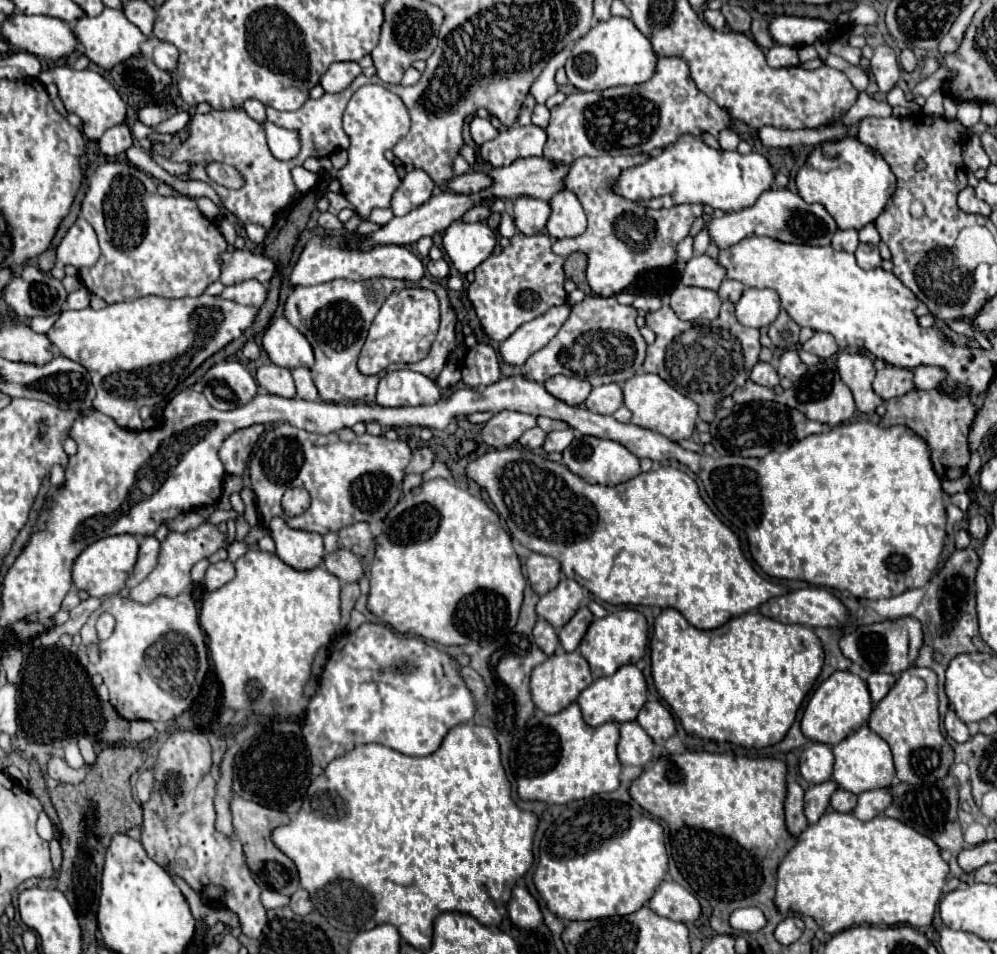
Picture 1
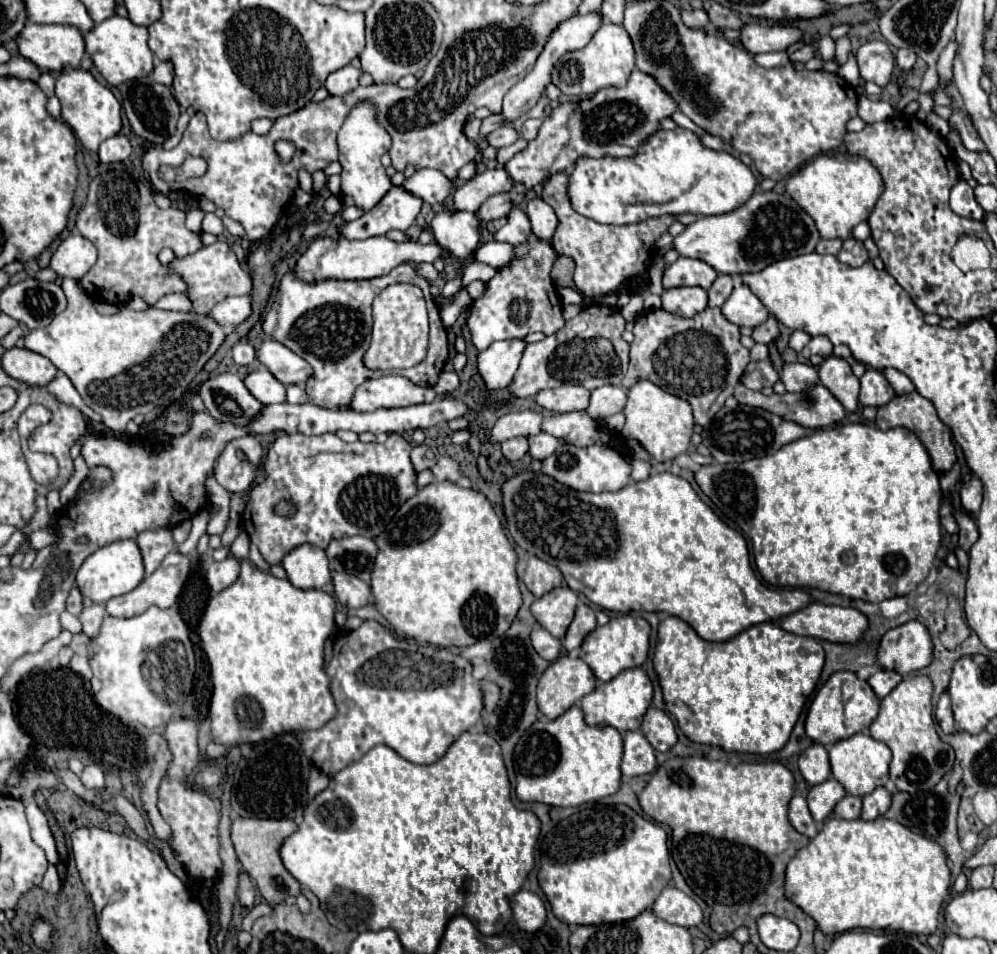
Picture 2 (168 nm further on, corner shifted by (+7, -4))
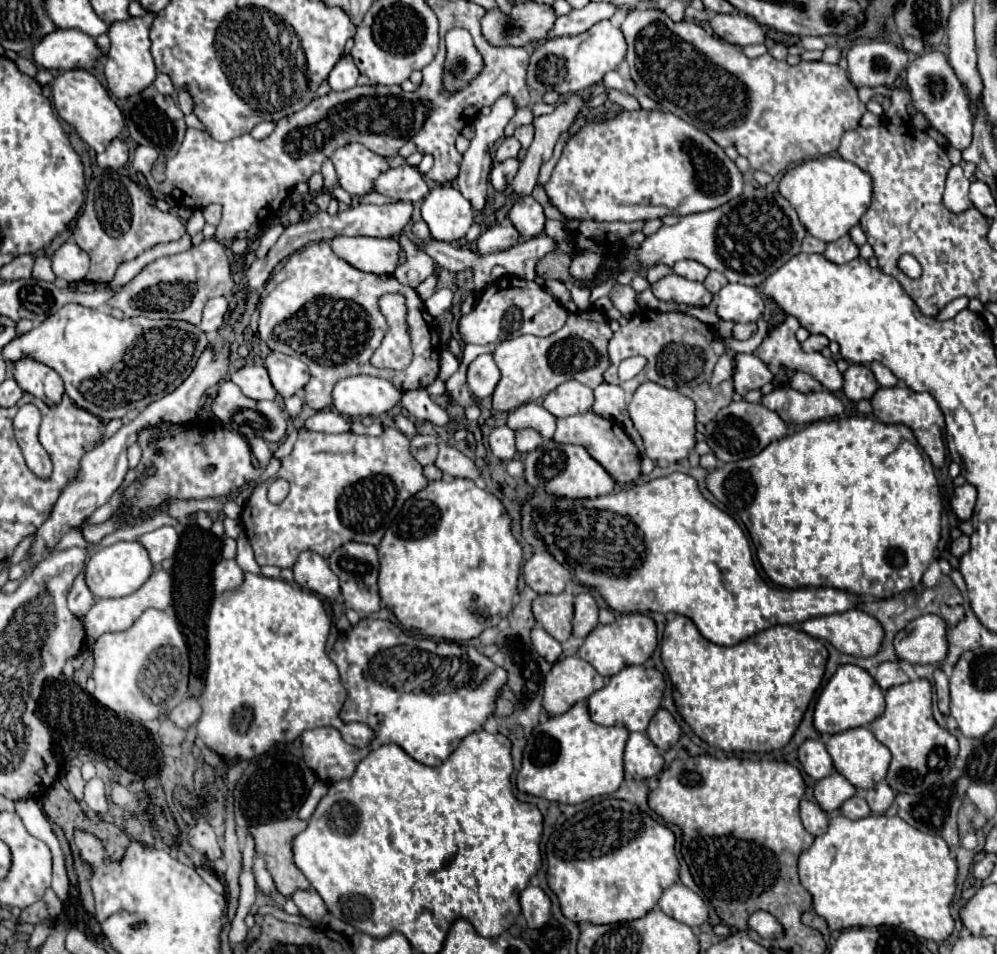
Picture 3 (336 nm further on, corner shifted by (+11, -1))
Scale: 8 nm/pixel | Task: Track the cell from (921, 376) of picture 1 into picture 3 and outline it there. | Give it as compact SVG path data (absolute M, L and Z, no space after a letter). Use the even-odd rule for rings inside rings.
M877 361L871 363L871 371L873 371L873 375L875 375L875 379L881 387L893 387L893 385L899 383L897 377L883 363L877 363Z

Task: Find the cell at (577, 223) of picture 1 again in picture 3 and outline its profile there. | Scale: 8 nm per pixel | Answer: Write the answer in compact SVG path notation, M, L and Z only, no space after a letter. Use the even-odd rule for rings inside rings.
M519 197L513 207L509 209L509 221L513 223L513 227L521 233L521 237L529 239L535 237L543 231L545 227L545 215L543 215L543 207L531 197Z

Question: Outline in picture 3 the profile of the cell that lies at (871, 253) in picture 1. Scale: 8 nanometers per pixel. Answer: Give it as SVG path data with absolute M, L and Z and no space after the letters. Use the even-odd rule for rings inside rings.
M845 235L845 237L829 243L823 255L825 255L825 259L829 259L831 263L849 263L849 261L853 261L855 257L859 257L859 249L857 249L857 245L851 241L851 237Z

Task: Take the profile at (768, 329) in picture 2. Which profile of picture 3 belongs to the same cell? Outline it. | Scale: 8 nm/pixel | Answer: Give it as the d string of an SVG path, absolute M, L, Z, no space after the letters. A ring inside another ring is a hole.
M735 323L735 327L733 327L733 337L739 339L739 341L745 341L745 339L749 339L755 331L757 331L757 325L755 325L755 323Z

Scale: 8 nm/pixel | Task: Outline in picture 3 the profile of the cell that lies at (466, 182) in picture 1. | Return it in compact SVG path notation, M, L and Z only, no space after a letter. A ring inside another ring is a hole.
M401 165L381 173L373 183L373 191L401 201L421 201L429 189L415 167Z

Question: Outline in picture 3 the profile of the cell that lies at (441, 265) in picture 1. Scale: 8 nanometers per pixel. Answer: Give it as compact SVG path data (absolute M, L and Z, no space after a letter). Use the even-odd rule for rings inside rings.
M405 235L399 239L401 247L405 249L405 263L399 265L395 271L393 271L393 277L403 283L403 285L409 285L409 287L417 287L421 281L425 281L429 275L433 275L435 271L435 263L433 259L423 251L419 249L413 241L409 241Z

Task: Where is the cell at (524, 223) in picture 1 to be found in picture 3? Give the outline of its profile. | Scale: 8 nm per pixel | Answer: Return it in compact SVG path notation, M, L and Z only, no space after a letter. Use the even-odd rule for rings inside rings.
M501 223L501 225L495 225L495 227L491 227L479 235L477 253L489 255L489 253L505 251L517 243L519 243L517 229L513 229L513 225L509 225L509 223Z

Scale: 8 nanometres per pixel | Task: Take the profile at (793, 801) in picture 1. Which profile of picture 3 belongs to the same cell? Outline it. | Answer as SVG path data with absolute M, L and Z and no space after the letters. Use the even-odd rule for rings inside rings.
M807 799L801 801L801 821L811 835L823 835L829 827L827 813L817 803Z

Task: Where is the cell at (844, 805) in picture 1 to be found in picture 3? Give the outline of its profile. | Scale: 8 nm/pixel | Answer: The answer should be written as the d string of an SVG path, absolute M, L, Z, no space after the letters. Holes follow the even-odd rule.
M859 795L847 799L847 801L841 805L839 811L841 811L845 817L849 817L849 819L863 819L863 817L871 815L871 809L869 809L867 801L865 801L863 797L859 797Z

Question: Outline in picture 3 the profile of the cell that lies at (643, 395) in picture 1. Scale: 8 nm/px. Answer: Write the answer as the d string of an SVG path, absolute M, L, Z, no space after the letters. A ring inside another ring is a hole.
M641 383L629 401L629 415L639 431L645 455L659 467L669 467L689 457L695 447L695 403L677 389L667 389L657 383Z

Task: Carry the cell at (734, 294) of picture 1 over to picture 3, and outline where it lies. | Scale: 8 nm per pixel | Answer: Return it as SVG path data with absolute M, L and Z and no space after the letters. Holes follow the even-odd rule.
M709 271L709 275L707 275L707 279L703 281L703 285L705 285L705 289L707 291L711 291L711 293L717 293L721 287L725 287L729 281L719 273L719 271Z

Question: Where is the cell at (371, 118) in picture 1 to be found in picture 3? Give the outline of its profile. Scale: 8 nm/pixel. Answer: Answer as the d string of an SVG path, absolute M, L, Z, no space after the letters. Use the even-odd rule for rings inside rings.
M347 145L337 149L331 157L339 177L339 185L351 195L367 195L373 189L373 181L389 169L387 159L377 153L369 153L363 145Z

